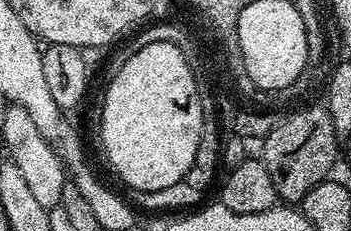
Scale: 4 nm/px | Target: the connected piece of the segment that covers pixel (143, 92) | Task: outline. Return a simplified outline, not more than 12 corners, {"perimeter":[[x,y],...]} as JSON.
{"perimeter":[[173,43],[113,76],[101,143],[134,192],[182,182],[203,129]]}

